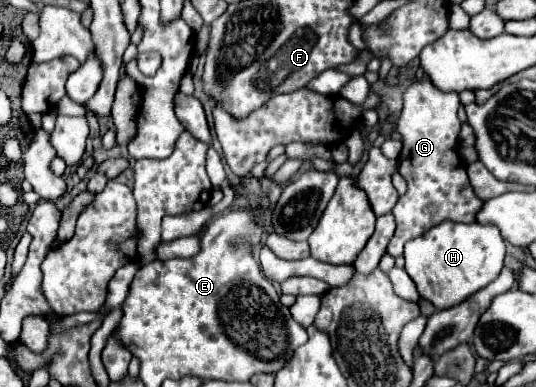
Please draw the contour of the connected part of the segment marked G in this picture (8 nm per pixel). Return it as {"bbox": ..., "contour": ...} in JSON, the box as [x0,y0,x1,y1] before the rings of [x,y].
{"bbox":[388,76,484,258],"contour":[[[426,76],[414,80],[404,92],[404,106],[396,120],[396,130],[404,138],[404,146],[400,152],[400,174],[408,182],[408,192],[400,196],[392,214],[396,216],[396,232],[388,244],[388,254],[398,258],[402,248],[408,240],[418,238],[428,228],[444,222],[476,222],[476,214],[484,206],[474,194],[470,186],[466,164],[460,162],[458,154],[458,134],[460,134],[460,120],[458,120],[460,98],[458,92],[442,92],[436,88]]]}

